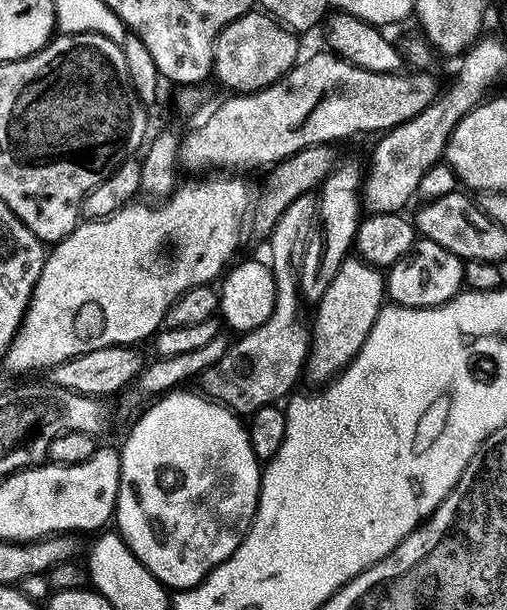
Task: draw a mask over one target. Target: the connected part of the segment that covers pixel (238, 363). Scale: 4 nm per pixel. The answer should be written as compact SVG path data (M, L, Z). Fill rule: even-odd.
M310 194L297 198L282 214L269 237L272 256L269 267L275 274L277 286L271 320L257 330L240 335L236 339L239 341L235 340L230 345L223 360L201 378L203 394L224 408L231 409L240 418L249 418L257 410L286 401L296 391L294 388L299 380L301 384L304 379L307 355L311 352L311 328L303 325L305 301L300 295L299 276L306 248L316 232L318 210L319 196Z

